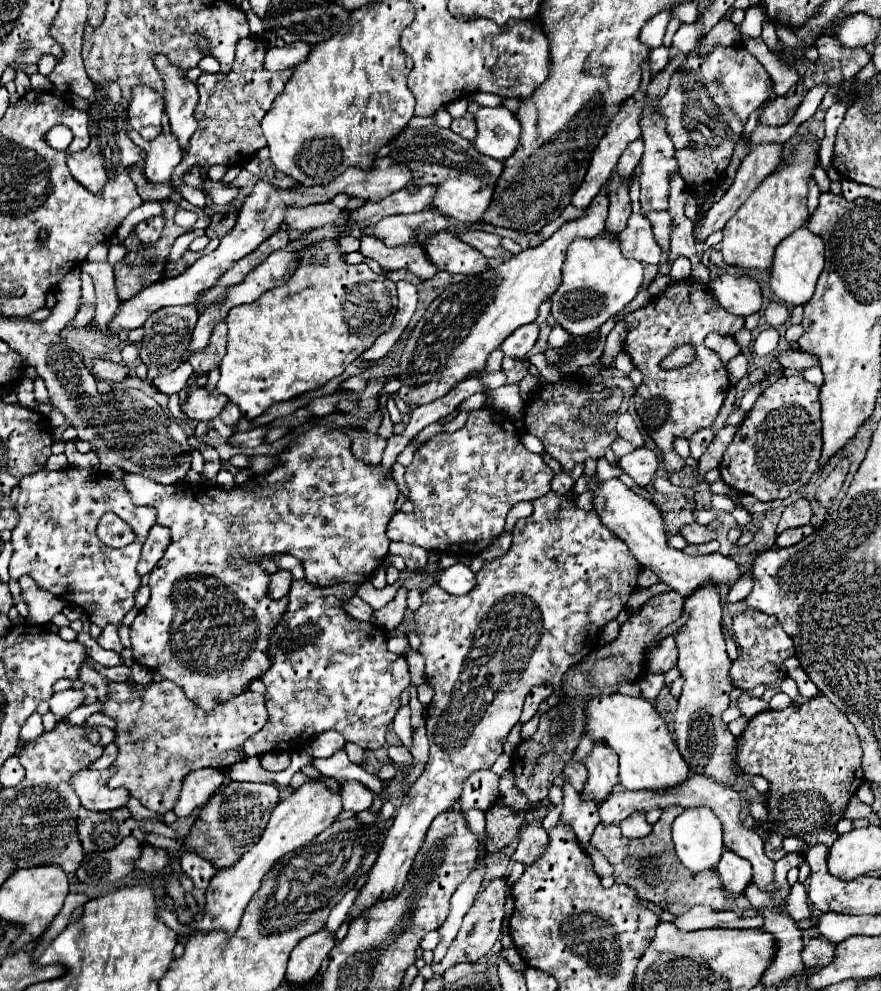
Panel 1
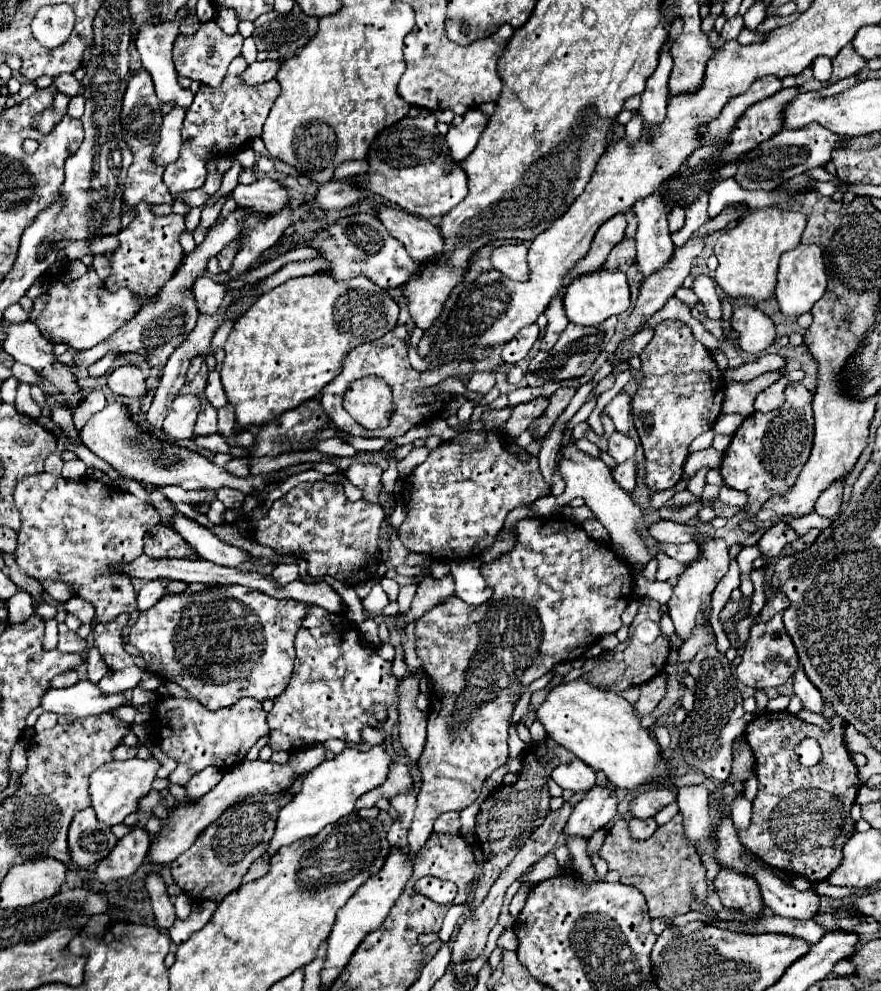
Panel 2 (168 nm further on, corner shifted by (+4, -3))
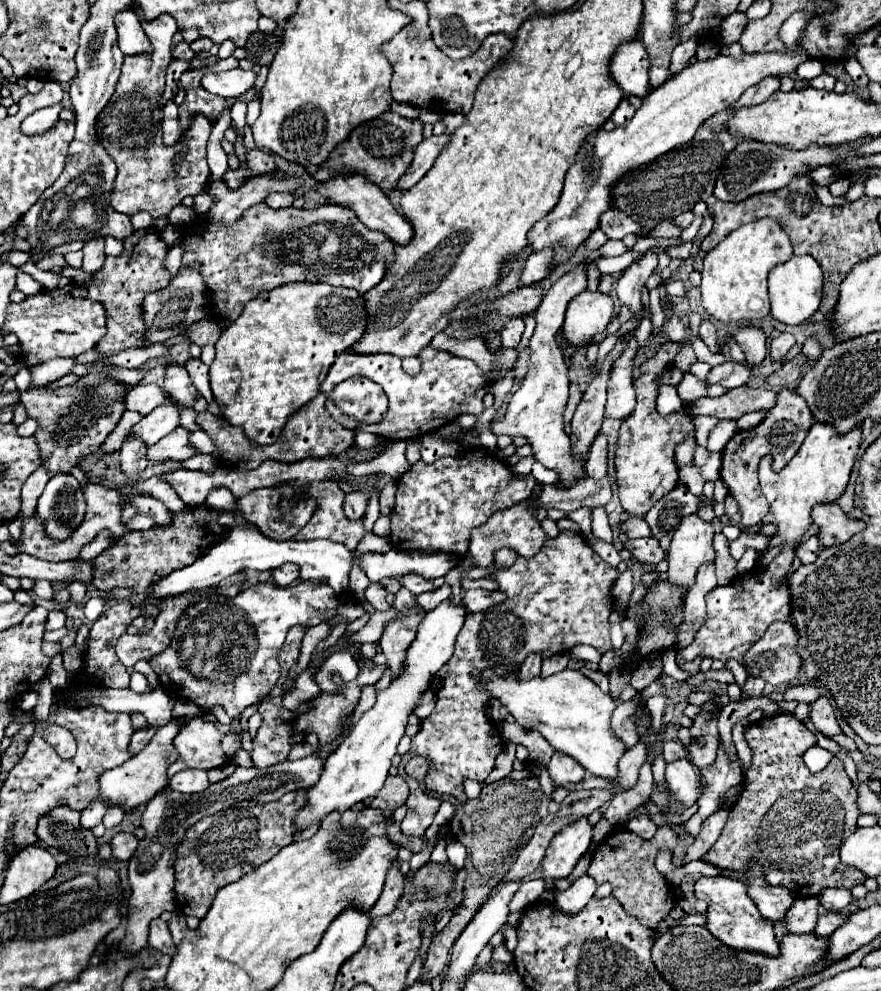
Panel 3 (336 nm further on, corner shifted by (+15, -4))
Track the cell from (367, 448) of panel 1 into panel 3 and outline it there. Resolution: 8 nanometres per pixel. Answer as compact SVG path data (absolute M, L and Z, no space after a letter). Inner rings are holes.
M351 491L343 501L343 509L349 519L361 519L365 513L365 505L367 505L367 495L361 491Z

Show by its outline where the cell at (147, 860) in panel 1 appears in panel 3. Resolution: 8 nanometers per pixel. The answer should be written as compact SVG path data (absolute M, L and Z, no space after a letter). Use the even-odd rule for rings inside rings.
M161 917L153 919L149 925L149 945L159 949L161 953L167 953L167 955L173 955L173 951L175 951L169 927Z

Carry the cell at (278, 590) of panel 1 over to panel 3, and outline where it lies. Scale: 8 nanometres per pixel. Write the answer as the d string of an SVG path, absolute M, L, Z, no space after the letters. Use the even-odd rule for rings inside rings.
M293 563L281 565L281 567L277 567L277 569L271 573L271 579L273 579L275 585L287 587L287 585L291 585L291 583L297 579L297 567L293 567Z

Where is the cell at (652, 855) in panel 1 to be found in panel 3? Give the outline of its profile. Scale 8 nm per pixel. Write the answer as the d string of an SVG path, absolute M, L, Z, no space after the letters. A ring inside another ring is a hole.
M671 825L657 827L657 833L651 839L641 839L639 835L619 829L605 837L605 841L597 847L591 865L589 875L597 881L609 881L613 887L613 897L625 907L625 911L633 917L637 917L645 927L653 929L661 919L669 915L669 911L675 905L675 891L671 883L661 875L655 867L655 857L661 851L673 851L679 843L679 833Z

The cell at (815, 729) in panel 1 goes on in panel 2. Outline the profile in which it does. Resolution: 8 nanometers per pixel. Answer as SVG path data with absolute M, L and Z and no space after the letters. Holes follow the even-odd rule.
M768 712L762 716L756 716L746 728L746 742L750 744L754 758L756 758L756 774L758 774L758 794L752 802L752 824L744 830L738 830L740 842L750 848L758 858L774 866L776 870L786 870L790 874L802 876L810 882L822 882L826 880L836 866L842 862L842 846L844 842L856 832L854 820L852 820L852 832L850 832L850 804L854 804L860 778L856 764L850 758L850 752L844 744L844 720L840 716L834 718L834 726L830 732L824 732L822 728L814 724L806 724L798 716L790 712ZM804 738L816 738L822 746L822 760L820 764L806 768L798 762L798 756L794 754L794 746Z

